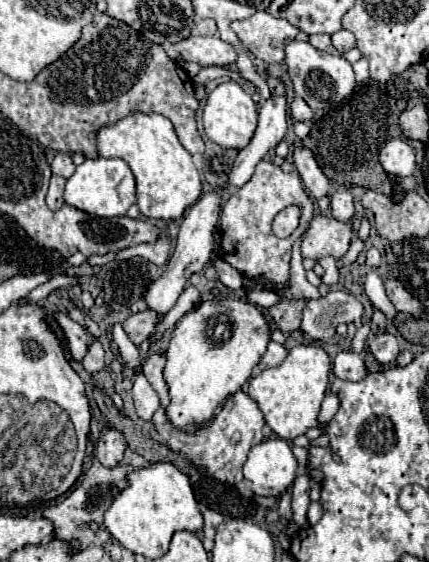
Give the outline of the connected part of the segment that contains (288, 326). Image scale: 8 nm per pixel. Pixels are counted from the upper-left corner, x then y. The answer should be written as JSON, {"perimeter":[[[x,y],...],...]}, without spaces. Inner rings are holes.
{"perimeter":[[[280,295],[282,301],[274,307],[270,307],[270,317],[276,321],[276,325],[280,327],[282,333],[292,333],[298,331],[300,321],[302,321],[302,307],[304,307],[304,299],[300,301],[288,301],[284,295]]]}

